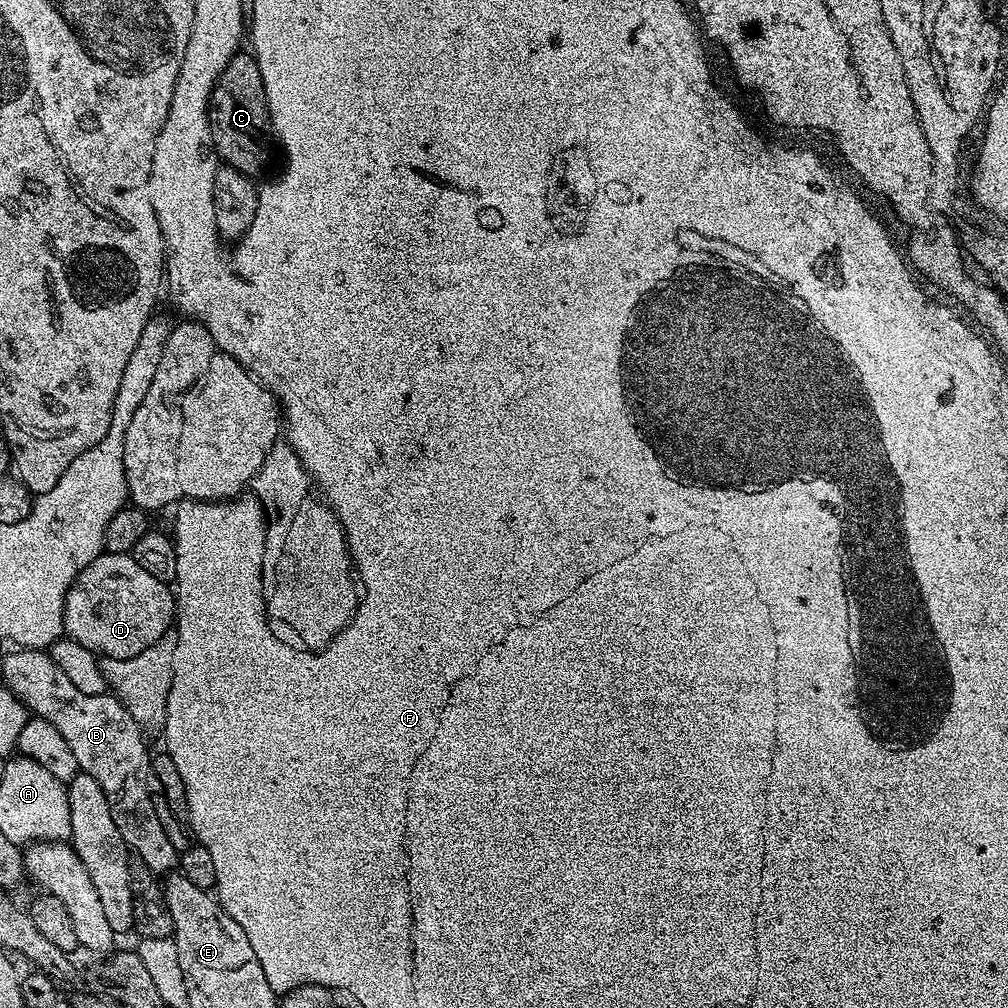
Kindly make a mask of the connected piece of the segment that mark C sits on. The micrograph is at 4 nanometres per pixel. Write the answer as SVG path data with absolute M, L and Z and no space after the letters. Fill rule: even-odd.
M251 51L237 52L234 58L230 58L226 70L222 70L214 90L208 95L206 126L212 135L212 147L217 157L227 167L253 178L259 177L259 172L268 164L268 151L272 148L272 140L274 144L274 129L268 115L266 90L262 86L262 70L258 70L258 62Z

